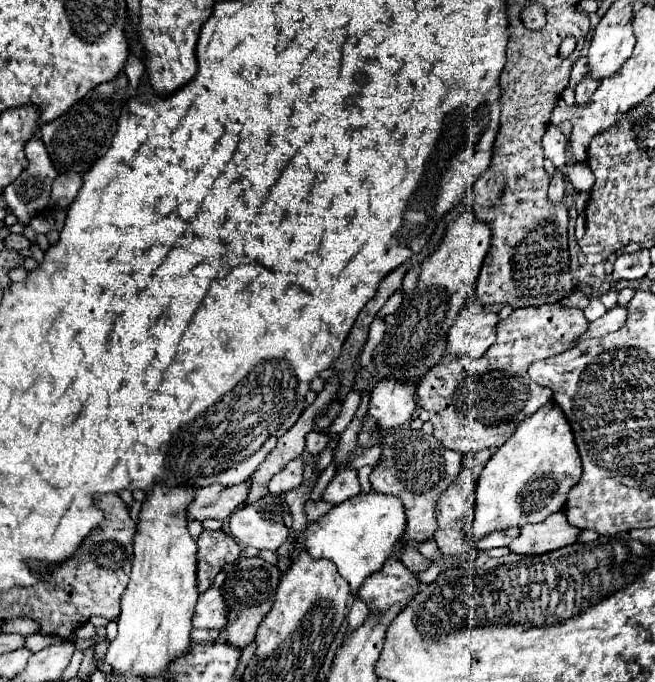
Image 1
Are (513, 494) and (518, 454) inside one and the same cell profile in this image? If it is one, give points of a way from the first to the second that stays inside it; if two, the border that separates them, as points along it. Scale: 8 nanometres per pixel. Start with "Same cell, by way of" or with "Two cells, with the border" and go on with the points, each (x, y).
Same cell, by way of (511, 480)

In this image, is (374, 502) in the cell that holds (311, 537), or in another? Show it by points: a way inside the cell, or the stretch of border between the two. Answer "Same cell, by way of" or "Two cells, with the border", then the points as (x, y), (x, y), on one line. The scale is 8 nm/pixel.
Same cell, by way of (348, 533)

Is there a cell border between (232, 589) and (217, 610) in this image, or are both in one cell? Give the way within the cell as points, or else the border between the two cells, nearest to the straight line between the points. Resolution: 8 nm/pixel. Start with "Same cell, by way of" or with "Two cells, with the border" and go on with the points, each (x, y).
Two cells, with the border (220, 587), (223, 592), (224, 600), (226, 601), (226, 604), (229, 606), (229, 622), (227, 623), (225, 630)

